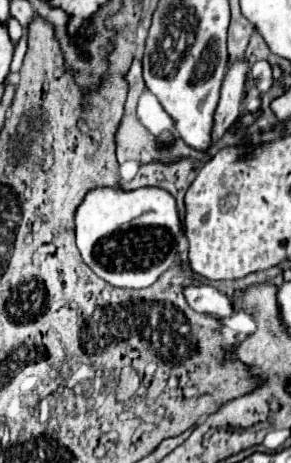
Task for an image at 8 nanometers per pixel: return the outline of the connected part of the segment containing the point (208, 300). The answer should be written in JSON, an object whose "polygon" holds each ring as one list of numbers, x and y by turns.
{"polygon":[[210,284,188,286,184,290,184,294,186,294,186,302,196,312,212,314,212,316,218,316,218,318,236,316,236,308,232,304,232,298,228,294,222,294,218,288,210,286]]}

